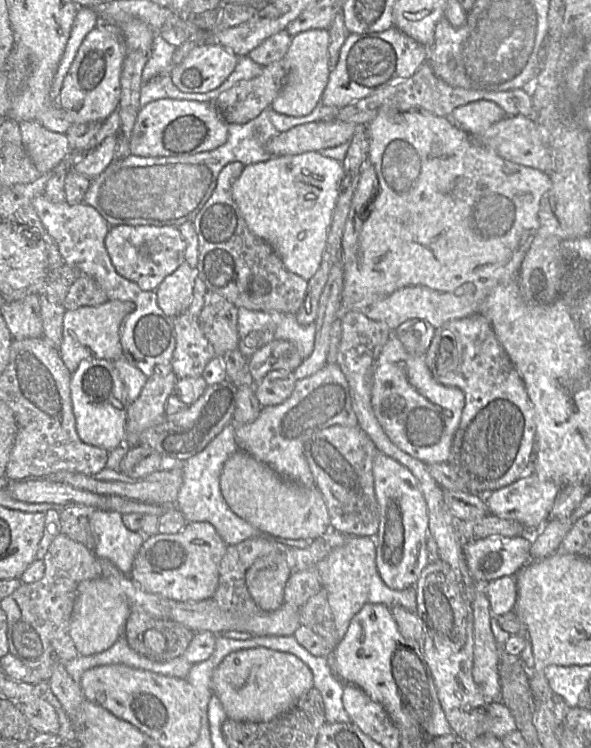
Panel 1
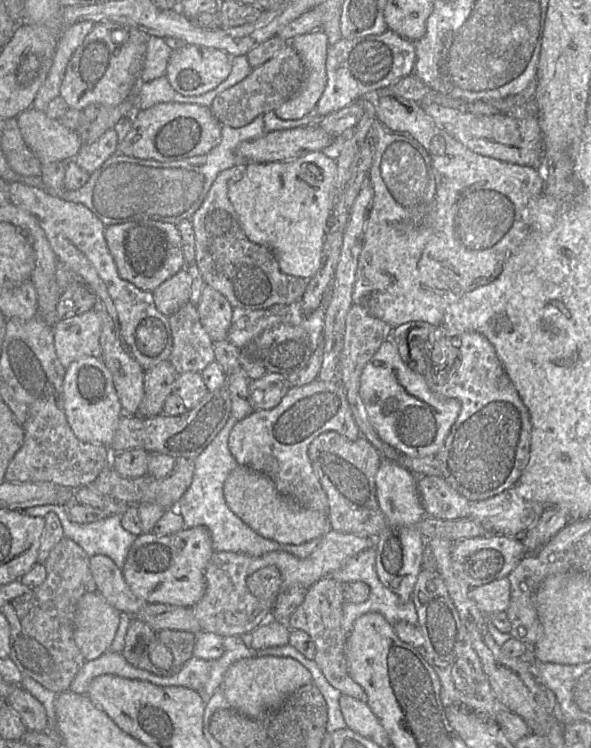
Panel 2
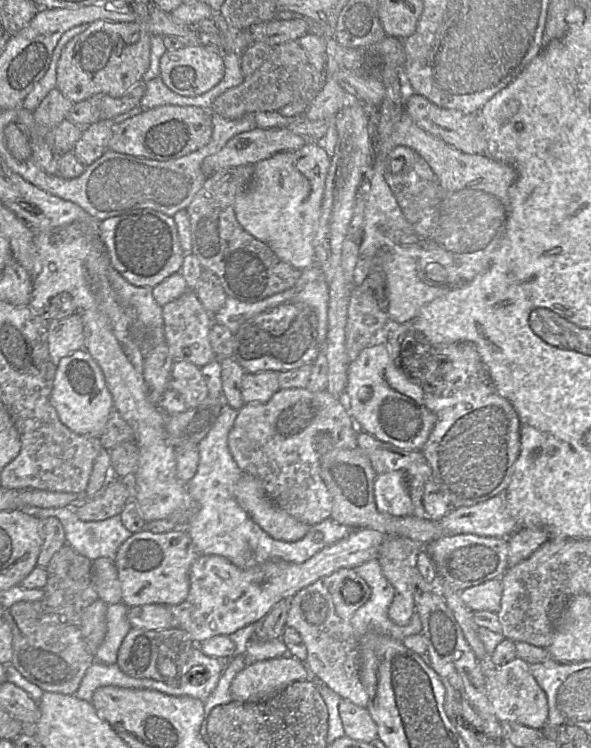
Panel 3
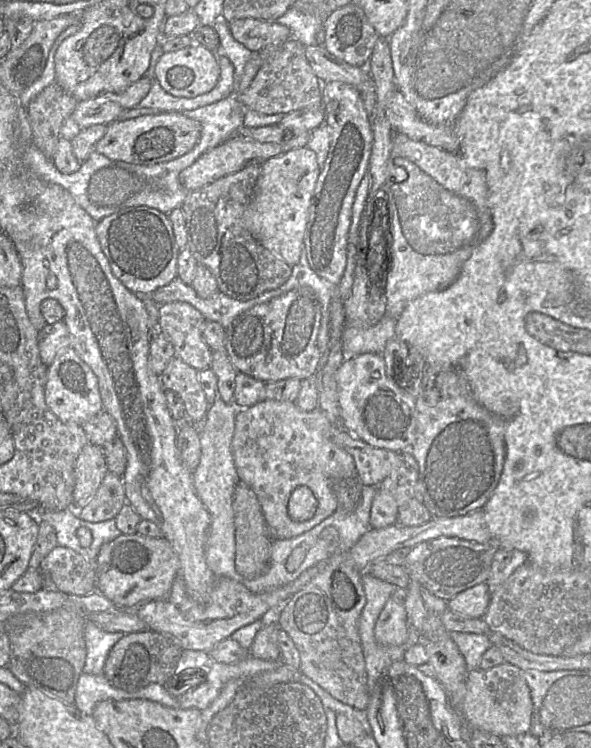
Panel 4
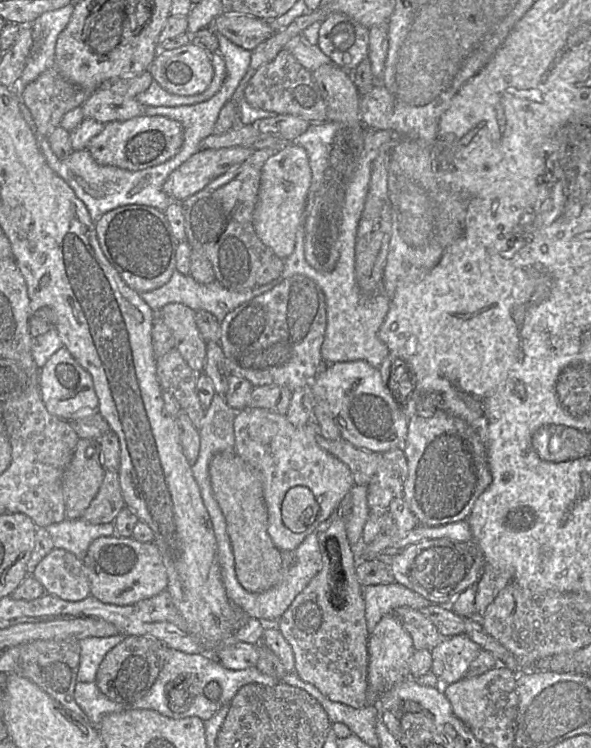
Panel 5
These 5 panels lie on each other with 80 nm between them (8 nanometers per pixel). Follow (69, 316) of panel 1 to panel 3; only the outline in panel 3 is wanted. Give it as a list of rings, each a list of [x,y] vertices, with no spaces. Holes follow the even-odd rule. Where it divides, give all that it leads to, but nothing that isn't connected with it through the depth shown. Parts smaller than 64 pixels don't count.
[[[78,314],[61,320],[50,320],[48,330],[49,354],[58,366],[60,360],[85,349],[85,332]]]

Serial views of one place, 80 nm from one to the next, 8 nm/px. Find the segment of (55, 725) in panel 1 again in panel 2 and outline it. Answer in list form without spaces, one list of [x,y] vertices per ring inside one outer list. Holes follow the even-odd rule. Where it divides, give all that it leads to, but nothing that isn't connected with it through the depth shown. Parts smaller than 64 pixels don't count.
[[[13,686],[6,701],[19,714],[28,731],[45,732],[47,730],[45,707],[32,694],[20,686]]]

